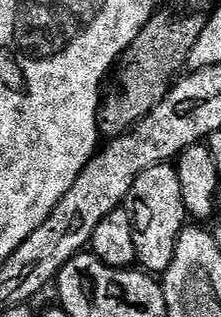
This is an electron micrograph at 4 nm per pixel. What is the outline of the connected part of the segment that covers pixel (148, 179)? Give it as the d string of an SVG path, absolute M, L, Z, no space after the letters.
M162 162L137 176L137 184L129 192L125 209L133 220L133 244L137 244L137 262L146 273L161 276L173 264L177 240L189 215L181 196L179 171L171 162Z

